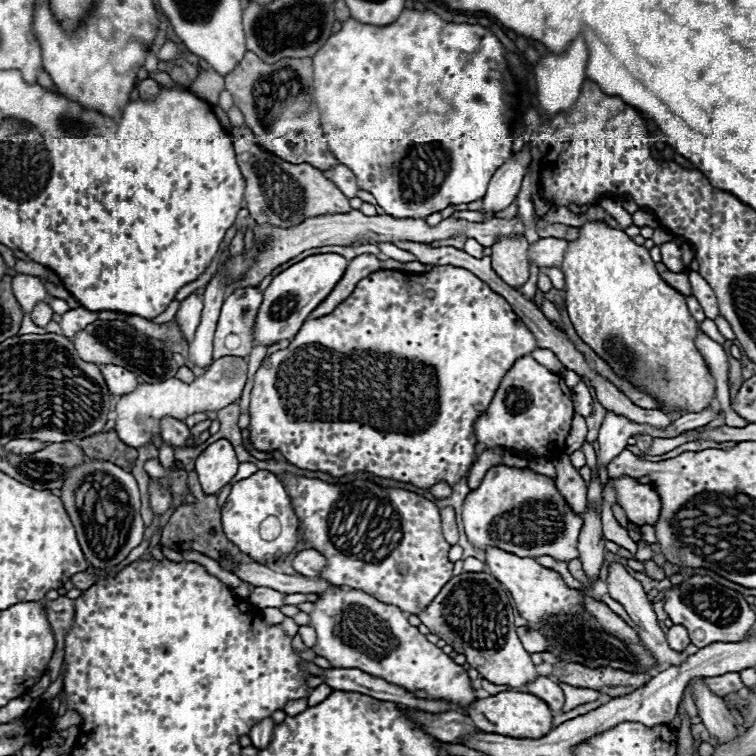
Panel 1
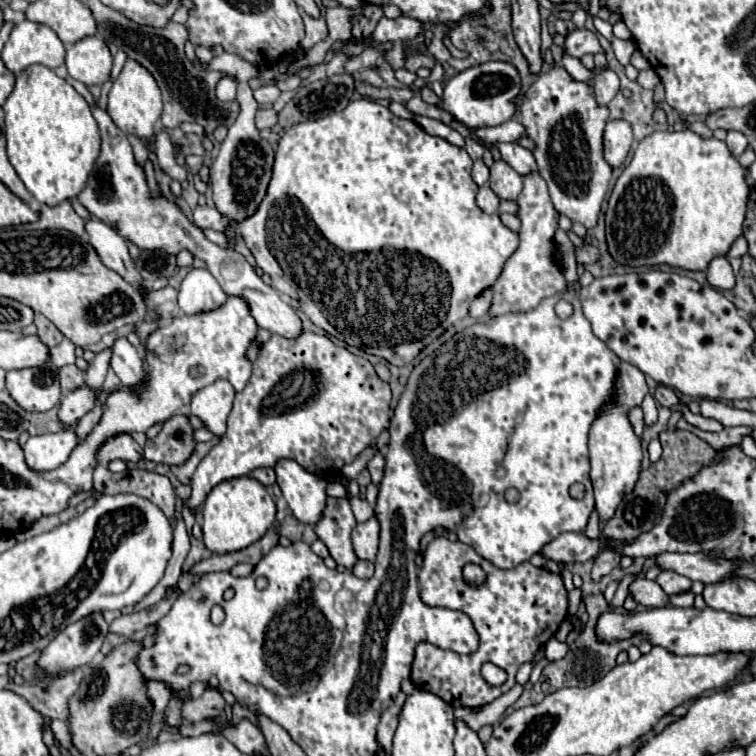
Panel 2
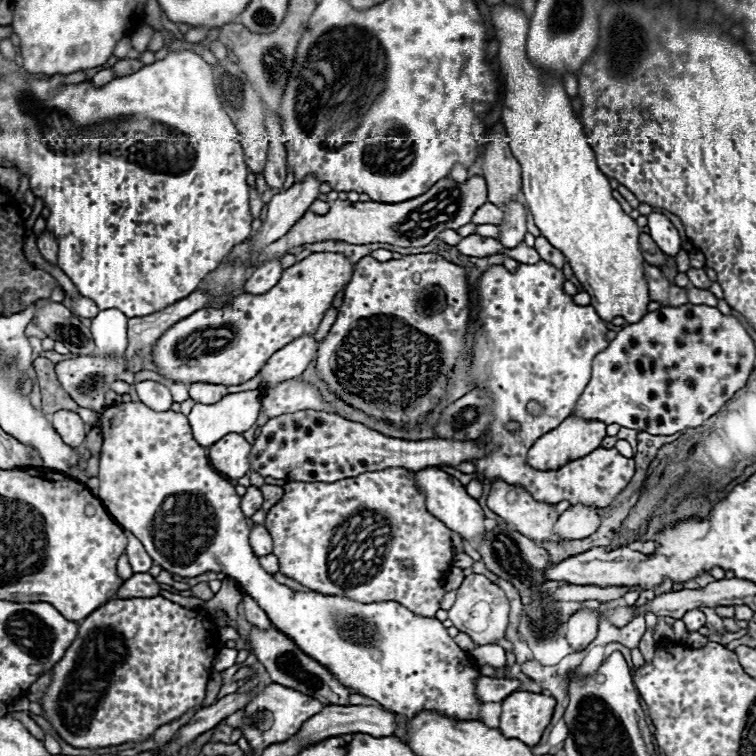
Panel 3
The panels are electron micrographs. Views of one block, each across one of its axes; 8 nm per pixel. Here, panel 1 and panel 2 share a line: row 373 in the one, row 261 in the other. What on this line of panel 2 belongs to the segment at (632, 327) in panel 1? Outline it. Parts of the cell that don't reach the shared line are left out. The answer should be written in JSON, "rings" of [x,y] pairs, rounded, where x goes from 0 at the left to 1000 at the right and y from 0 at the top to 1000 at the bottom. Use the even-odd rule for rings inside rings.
{"rings":[[[897,172],[897,175],[865,175],[857,183],[847,188],[847,193],[839,201],[836,214],[825,222],[820,230],[810,259],[804,265],[804,278],[802,278],[802,320],[804,320],[804,333],[820,352],[868,352],[868,349],[886,349],[894,354],[905,357],[934,357],[939,344],[947,339],[960,339],[968,320],[981,310],[981,294],[984,294],[984,280],[987,280],[987,267],[989,267],[989,254],[992,243],[987,238],[987,225],[976,217],[976,212],[963,201],[960,190],[947,185],[947,183],[926,183],[918,175],[910,172]]]}

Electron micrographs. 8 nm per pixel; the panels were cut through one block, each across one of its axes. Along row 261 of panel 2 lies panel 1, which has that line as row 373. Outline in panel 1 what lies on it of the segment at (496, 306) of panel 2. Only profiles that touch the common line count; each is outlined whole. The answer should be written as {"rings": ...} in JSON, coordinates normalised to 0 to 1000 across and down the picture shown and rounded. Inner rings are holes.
{"rings":[[[698,468],[683,476],[683,481],[672,489],[651,534],[630,556],[627,571],[632,587],[640,593],[664,590],[693,603],[733,608],[749,595],[757,550],[757,516],[738,495],[730,495]]]}

